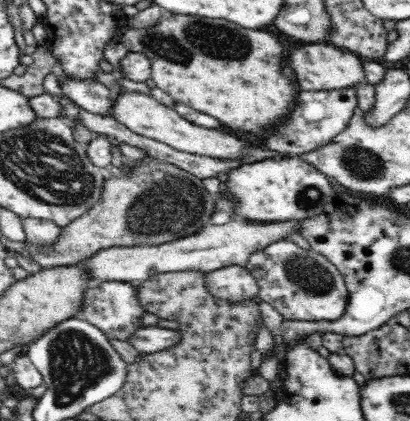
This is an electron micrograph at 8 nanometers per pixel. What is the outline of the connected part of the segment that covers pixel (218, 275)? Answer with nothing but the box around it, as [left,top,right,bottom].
[205,265,260,302]

